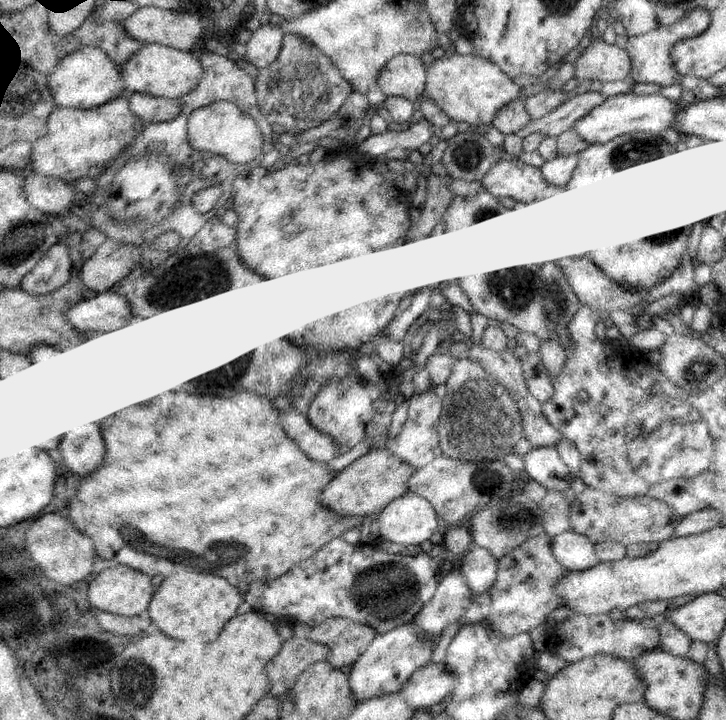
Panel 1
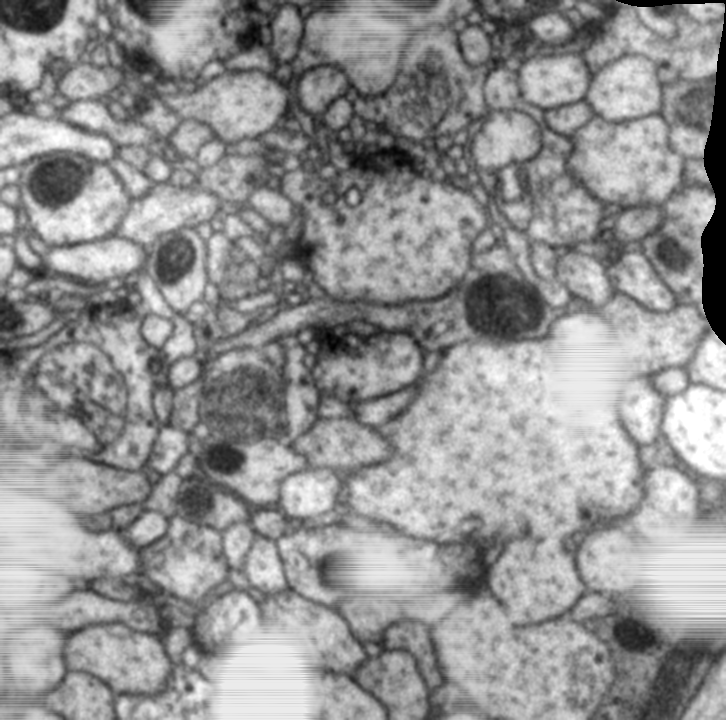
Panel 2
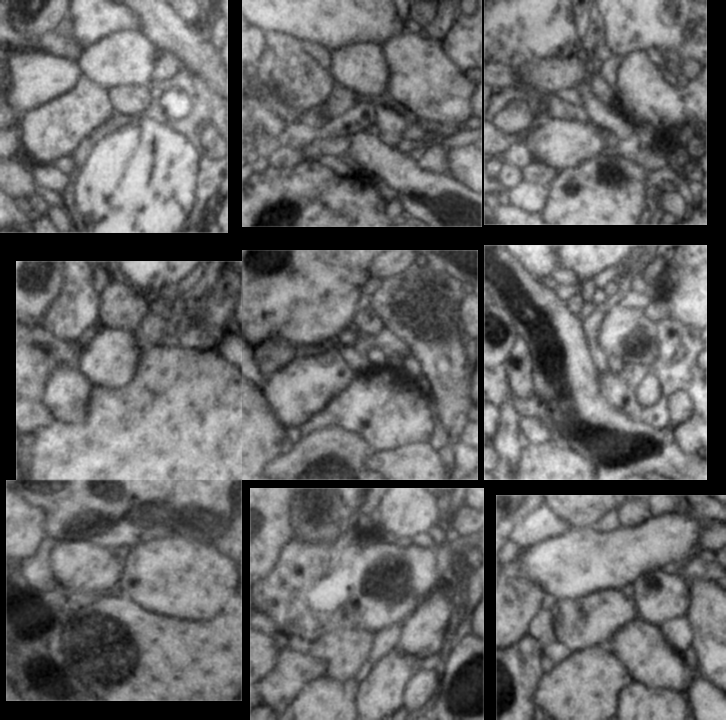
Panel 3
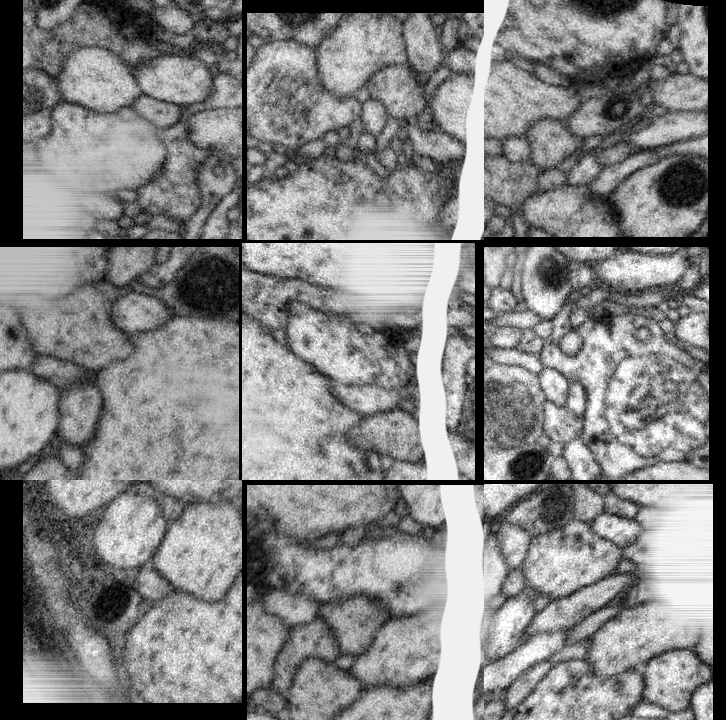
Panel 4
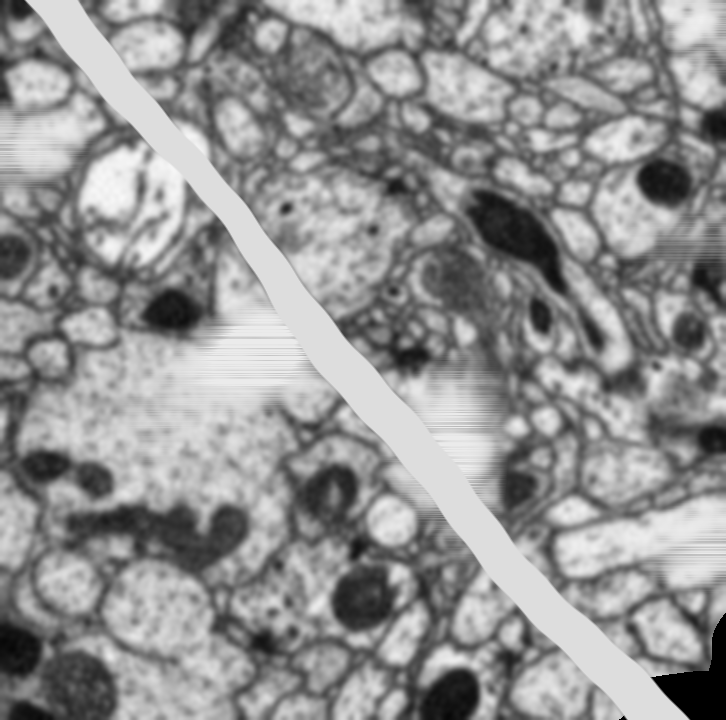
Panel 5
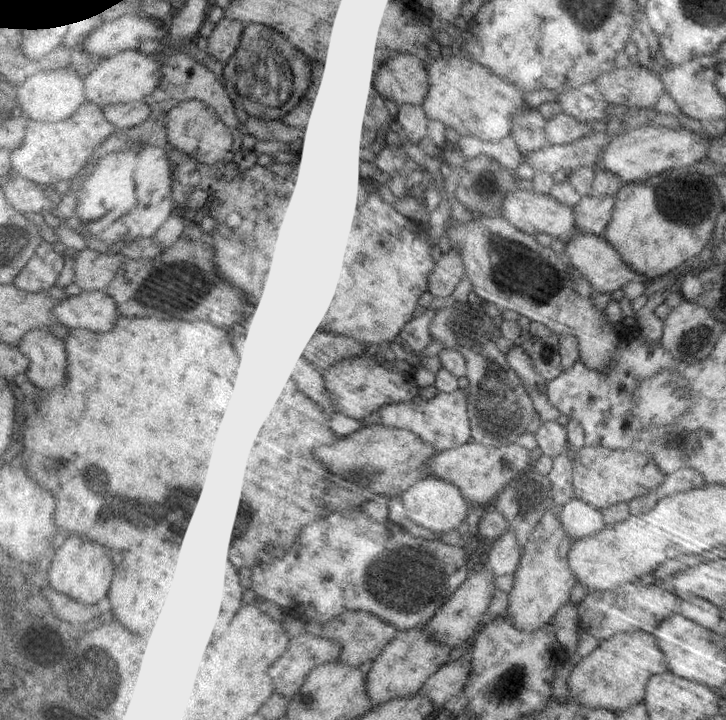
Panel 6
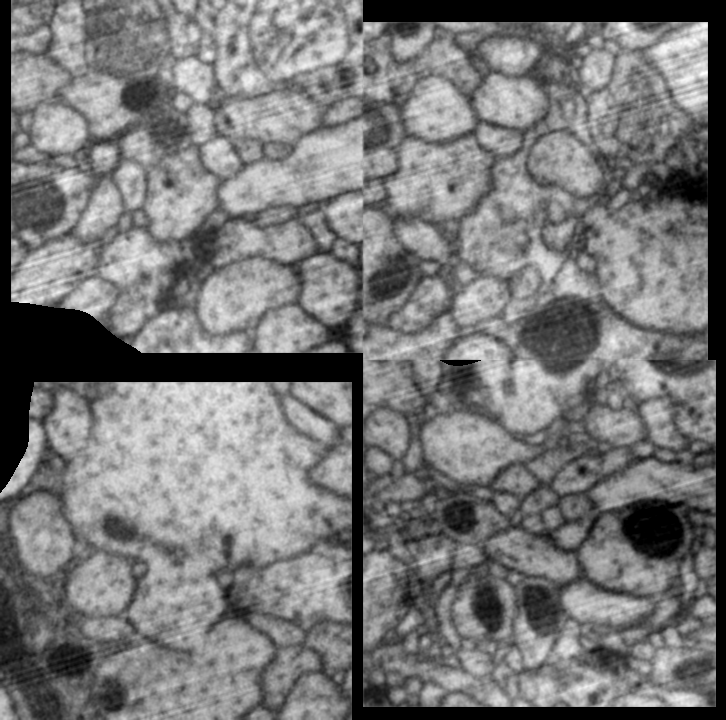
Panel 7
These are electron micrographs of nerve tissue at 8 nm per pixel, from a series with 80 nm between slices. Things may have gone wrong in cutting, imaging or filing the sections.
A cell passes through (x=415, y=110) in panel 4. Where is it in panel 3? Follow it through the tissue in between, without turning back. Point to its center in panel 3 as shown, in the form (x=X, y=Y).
(x=364, y=68)

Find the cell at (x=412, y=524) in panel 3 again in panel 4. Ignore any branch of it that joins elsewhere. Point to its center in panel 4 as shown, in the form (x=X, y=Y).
(x=430, y=495)

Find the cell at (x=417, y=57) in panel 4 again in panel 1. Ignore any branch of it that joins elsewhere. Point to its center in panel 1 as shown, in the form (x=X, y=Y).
(x=440, y=0)

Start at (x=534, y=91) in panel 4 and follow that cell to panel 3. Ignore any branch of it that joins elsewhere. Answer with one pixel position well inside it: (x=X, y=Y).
(x=426, y=80)

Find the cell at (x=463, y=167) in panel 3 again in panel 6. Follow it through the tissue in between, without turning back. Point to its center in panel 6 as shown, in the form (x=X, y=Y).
(x=533, y=214)

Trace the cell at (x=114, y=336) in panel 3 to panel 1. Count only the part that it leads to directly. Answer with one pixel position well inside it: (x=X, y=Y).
(x=106, y=312)

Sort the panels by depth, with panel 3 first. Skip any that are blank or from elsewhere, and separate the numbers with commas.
3, 5, 6, 1, 7, 2, 4

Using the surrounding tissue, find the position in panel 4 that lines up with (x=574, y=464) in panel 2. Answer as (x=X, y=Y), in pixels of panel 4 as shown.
(x=141, y=456)

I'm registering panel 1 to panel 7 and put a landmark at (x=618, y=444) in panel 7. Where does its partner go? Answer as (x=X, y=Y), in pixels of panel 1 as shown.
(x=612, y=80)

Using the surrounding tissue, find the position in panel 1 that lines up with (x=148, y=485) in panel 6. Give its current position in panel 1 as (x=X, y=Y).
(x=181, y=536)

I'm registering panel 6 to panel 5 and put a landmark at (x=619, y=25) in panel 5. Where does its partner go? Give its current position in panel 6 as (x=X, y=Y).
(x=616, y=34)

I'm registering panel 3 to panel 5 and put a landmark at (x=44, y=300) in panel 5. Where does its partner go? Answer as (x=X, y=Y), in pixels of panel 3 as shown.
(x=75, y=328)

